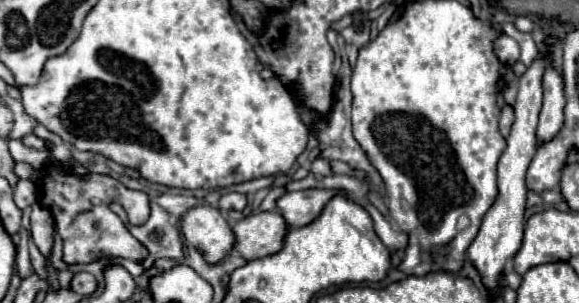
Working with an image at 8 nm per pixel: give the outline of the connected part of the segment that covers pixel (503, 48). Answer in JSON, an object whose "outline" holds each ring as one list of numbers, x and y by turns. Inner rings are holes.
{"outline":[[505,33,499,35,499,39,495,41,493,51,495,51,497,59,499,59,503,65,507,65,507,67,511,67,515,61,519,61,519,45,517,45,515,39,507,37]]}

